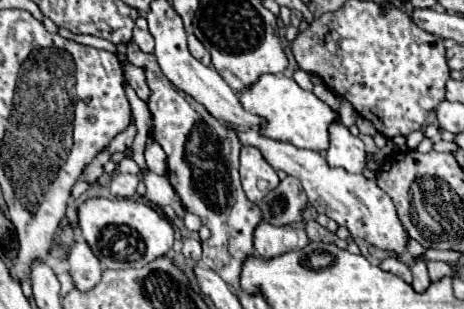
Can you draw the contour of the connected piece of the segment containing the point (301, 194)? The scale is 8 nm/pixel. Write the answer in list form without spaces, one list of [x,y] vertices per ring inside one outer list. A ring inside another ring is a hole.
[[[287,176],[271,190],[263,200],[257,202],[263,220],[273,226],[287,226],[303,220],[303,210],[307,206],[305,190],[295,176]]]

